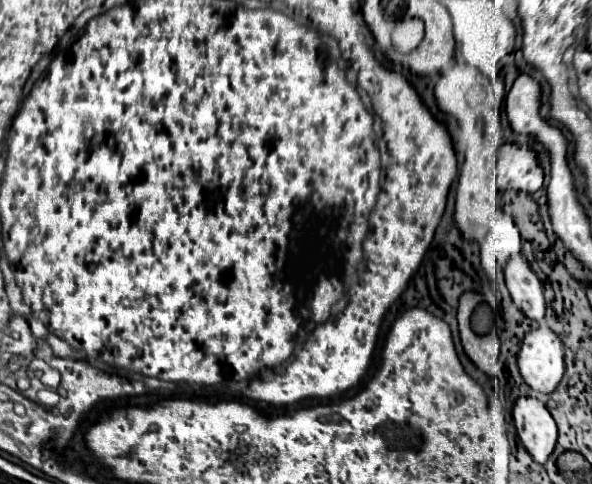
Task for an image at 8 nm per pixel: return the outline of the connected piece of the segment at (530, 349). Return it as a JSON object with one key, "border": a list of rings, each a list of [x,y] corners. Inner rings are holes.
{"border":[[[544,323],[524,337],[518,353],[518,369],[524,383],[534,391],[556,391],[564,375],[564,345]]]}

